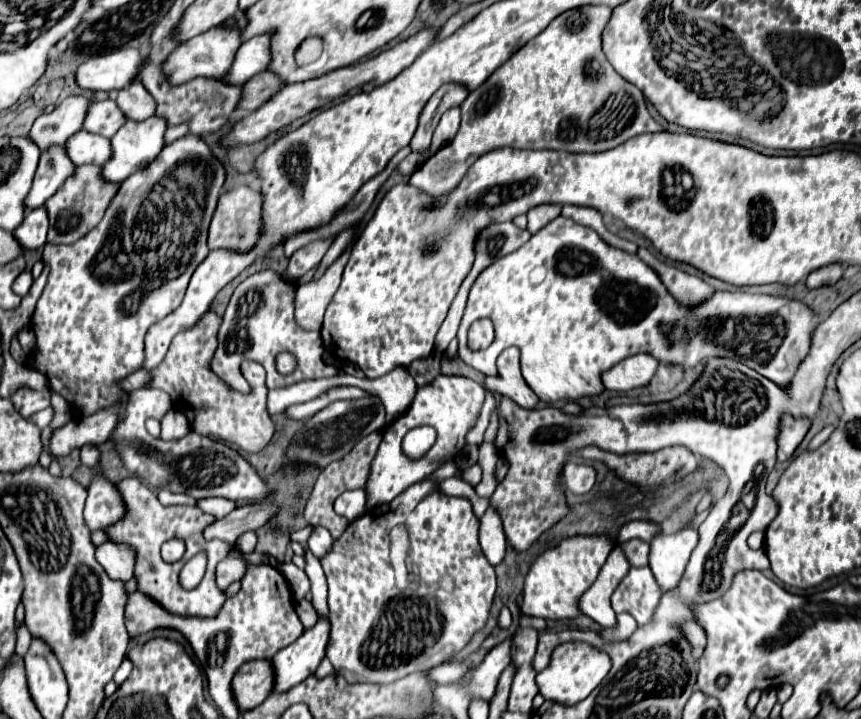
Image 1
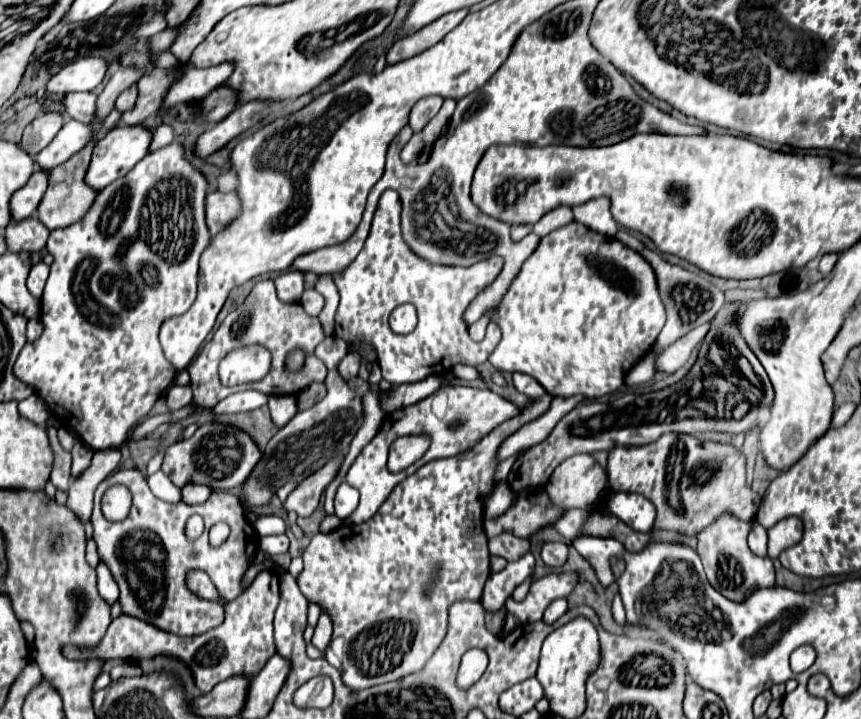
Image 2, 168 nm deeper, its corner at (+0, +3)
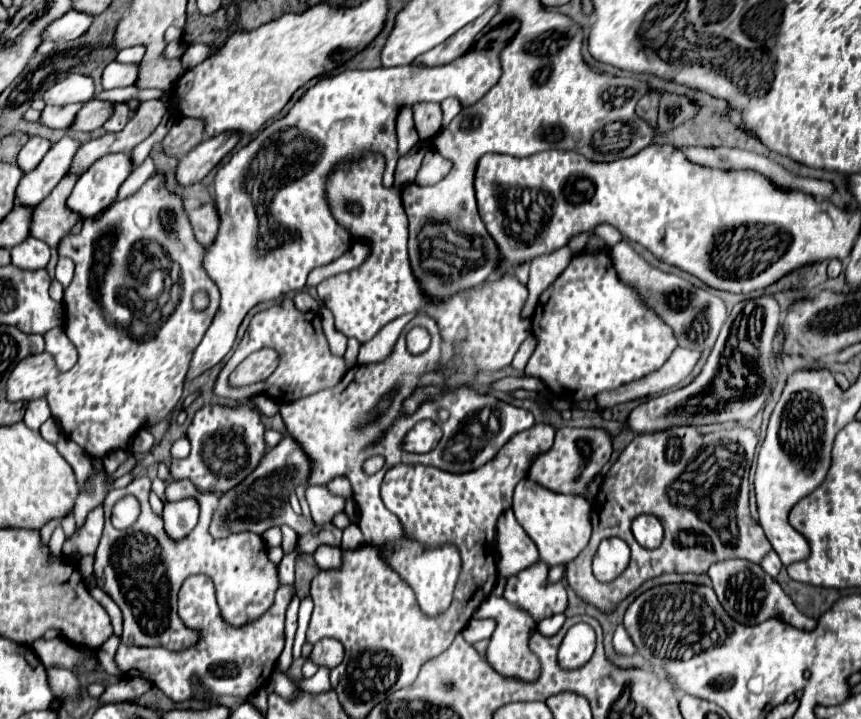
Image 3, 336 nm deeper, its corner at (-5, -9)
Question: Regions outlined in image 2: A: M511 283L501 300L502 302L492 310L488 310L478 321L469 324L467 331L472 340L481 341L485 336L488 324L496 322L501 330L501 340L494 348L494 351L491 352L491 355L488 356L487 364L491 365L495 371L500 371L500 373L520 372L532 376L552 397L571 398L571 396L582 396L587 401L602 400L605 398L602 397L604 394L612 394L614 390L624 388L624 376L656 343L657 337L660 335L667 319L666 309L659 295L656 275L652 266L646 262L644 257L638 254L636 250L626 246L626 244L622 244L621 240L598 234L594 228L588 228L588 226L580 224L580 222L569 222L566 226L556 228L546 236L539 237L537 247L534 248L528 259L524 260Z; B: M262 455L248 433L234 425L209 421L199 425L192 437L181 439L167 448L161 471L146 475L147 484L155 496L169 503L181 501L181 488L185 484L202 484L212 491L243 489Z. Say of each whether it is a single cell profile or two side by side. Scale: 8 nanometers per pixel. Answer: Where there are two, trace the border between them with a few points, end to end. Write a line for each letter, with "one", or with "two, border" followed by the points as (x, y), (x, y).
A: one
B: two, border (160, 471), (170, 479), (180, 489)

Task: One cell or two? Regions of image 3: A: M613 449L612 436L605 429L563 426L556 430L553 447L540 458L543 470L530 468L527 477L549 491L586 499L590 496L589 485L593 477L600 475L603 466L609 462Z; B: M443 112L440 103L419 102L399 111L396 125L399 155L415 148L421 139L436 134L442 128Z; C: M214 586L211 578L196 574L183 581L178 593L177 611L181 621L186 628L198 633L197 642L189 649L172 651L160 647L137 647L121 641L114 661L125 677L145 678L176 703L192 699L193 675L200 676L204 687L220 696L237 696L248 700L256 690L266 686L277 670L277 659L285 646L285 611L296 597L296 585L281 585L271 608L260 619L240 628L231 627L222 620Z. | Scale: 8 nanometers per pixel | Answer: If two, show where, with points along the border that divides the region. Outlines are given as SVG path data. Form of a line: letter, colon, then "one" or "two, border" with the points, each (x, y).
A: one
B: two, border (412, 107), (411, 113), (414, 128), (421, 138)
C: one

